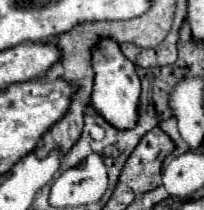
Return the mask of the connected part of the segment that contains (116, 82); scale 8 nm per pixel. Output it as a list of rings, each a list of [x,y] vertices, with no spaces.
[[[112,37],[92,53],[92,69],[94,69],[94,91],[92,103],[98,115],[102,115],[110,125],[118,129],[130,129],[136,125],[136,109],[140,97],[140,79],[136,75],[136,65],[124,57],[120,45]]]

